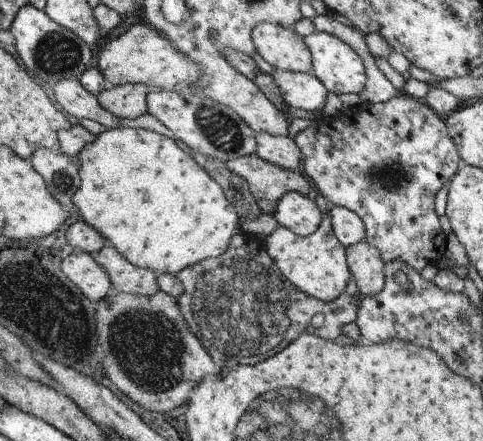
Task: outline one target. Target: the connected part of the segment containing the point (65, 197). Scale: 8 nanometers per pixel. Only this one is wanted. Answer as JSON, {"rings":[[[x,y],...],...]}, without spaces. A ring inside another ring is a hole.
{"rings":[[[37,149],[29,159],[33,169],[43,177],[47,183],[49,193],[55,201],[69,211],[72,208],[72,199],[79,189],[79,159],[69,157],[59,150]]]}

